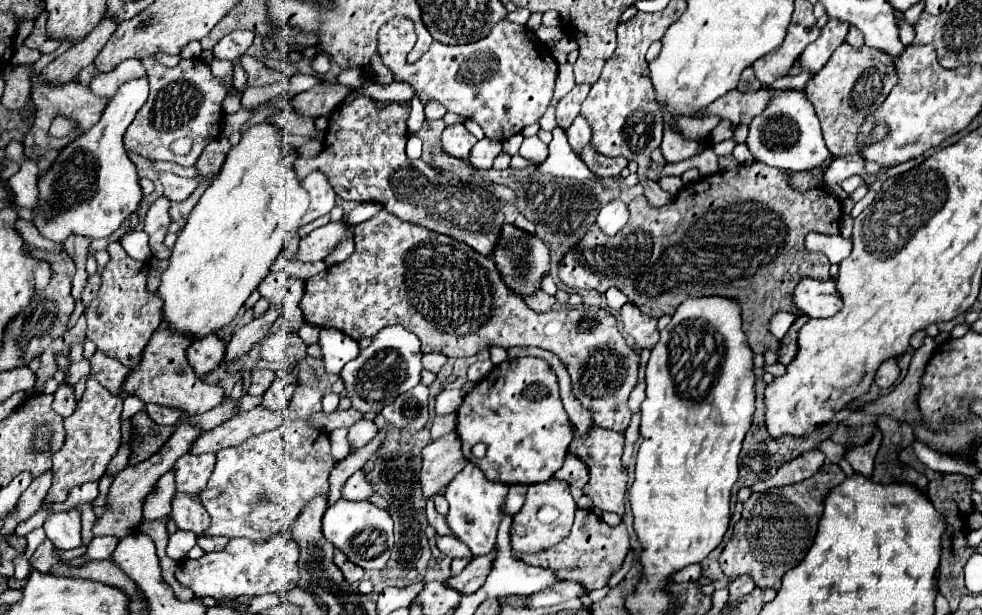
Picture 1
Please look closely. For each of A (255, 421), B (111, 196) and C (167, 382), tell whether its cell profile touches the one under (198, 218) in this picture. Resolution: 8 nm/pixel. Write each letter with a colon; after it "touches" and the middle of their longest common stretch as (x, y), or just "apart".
A: apart
B: apart
C: touches (180, 334)

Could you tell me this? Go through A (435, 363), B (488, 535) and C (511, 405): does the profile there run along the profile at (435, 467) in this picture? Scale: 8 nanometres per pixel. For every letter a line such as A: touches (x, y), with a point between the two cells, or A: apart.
A: apart
B: touches (456, 474)
C: touches (461, 446)

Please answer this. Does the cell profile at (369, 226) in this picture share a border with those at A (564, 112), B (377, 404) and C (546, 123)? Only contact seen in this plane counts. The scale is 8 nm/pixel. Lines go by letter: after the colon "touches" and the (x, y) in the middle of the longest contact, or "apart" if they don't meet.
A: apart
B: touches (404, 328)
C: apart

